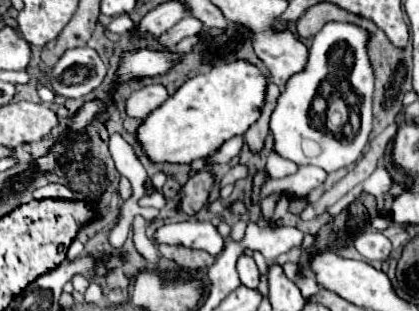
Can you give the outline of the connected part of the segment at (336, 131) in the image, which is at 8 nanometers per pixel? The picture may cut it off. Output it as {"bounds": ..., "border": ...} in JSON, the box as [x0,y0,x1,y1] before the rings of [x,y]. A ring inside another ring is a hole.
{"bounds":[271,22,373,172],"border":[[[329,22],[323,26],[309,48],[307,70],[303,74],[295,74],[291,82],[287,82],[287,90],[281,92],[279,104],[271,116],[271,134],[275,138],[275,152],[283,158],[293,160],[295,164],[313,164],[323,168],[325,172],[333,172],[339,168],[351,166],[363,152],[369,132],[371,132],[371,90],[373,90],[373,70],[371,62],[367,62],[367,38],[369,34],[351,24]],[[343,80],[347,84],[347,92],[337,90],[337,82]]]}

